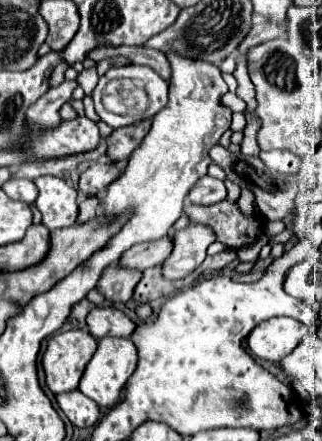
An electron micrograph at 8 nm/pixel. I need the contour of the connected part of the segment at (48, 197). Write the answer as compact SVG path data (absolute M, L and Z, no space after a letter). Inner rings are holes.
M39 177L35 181L39 187L39 197L35 207L43 215L43 225L49 231L71 227L77 221L77 191L57 177Z

